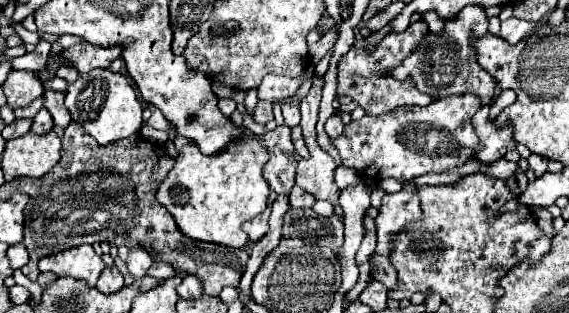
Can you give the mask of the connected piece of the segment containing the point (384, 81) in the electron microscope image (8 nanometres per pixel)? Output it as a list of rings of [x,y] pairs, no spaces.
[[[424,20],[412,23],[404,32],[388,34],[386,38],[380,40],[376,50],[366,52],[364,48],[352,46],[342,60],[338,62],[338,96],[350,96],[360,108],[364,108],[366,114],[386,114],[398,106],[426,106],[432,102],[430,96],[422,94],[416,90],[412,80],[396,82],[392,76],[382,76],[382,72],[398,66],[416,46],[418,42],[429,33],[429,29]]]

